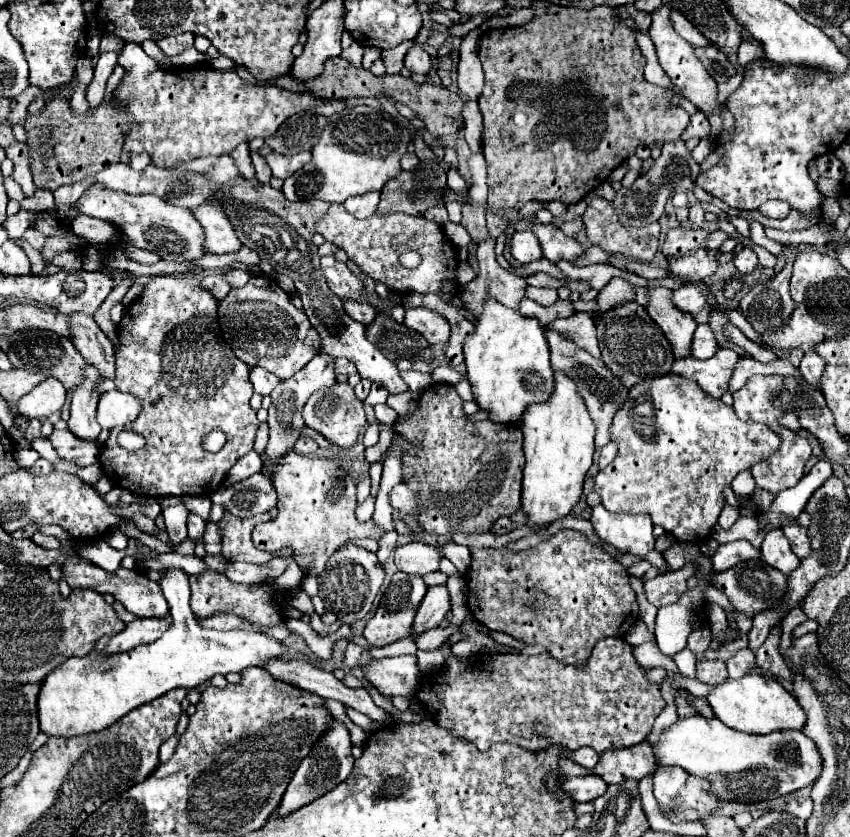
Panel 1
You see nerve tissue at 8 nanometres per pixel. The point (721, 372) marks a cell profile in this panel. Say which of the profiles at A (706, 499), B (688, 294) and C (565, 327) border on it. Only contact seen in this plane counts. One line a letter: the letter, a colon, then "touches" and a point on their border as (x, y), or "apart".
A: touches (696, 383)
B: apart
C: apart

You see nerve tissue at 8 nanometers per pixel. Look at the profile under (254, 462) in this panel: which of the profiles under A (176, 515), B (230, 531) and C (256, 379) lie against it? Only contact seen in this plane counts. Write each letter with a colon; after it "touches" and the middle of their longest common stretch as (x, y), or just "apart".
A: apart
B: apart
C: apart

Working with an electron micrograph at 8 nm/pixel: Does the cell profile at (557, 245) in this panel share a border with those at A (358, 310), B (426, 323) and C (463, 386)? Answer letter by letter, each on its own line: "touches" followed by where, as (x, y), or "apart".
A: apart
B: apart
C: apart

